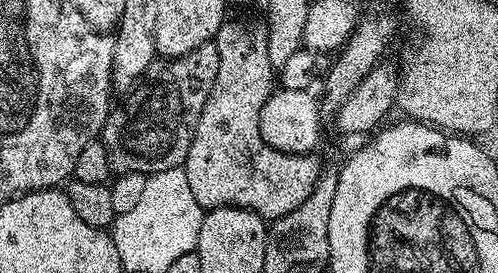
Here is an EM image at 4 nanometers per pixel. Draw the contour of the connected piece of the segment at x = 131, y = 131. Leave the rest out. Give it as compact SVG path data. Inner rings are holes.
M209 42L190 50L185 56L174 56L165 59L148 69L148 75L137 83L135 89L127 93L124 104L124 116L113 111L104 125L102 143L108 152L108 160L112 163L113 173L142 172L151 174L179 168L184 163L190 150L190 142L194 138L194 130L198 126L198 118L202 118L202 106L206 106L206 98L210 98L210 90L214 90L214 78L218 78L218 46Z

